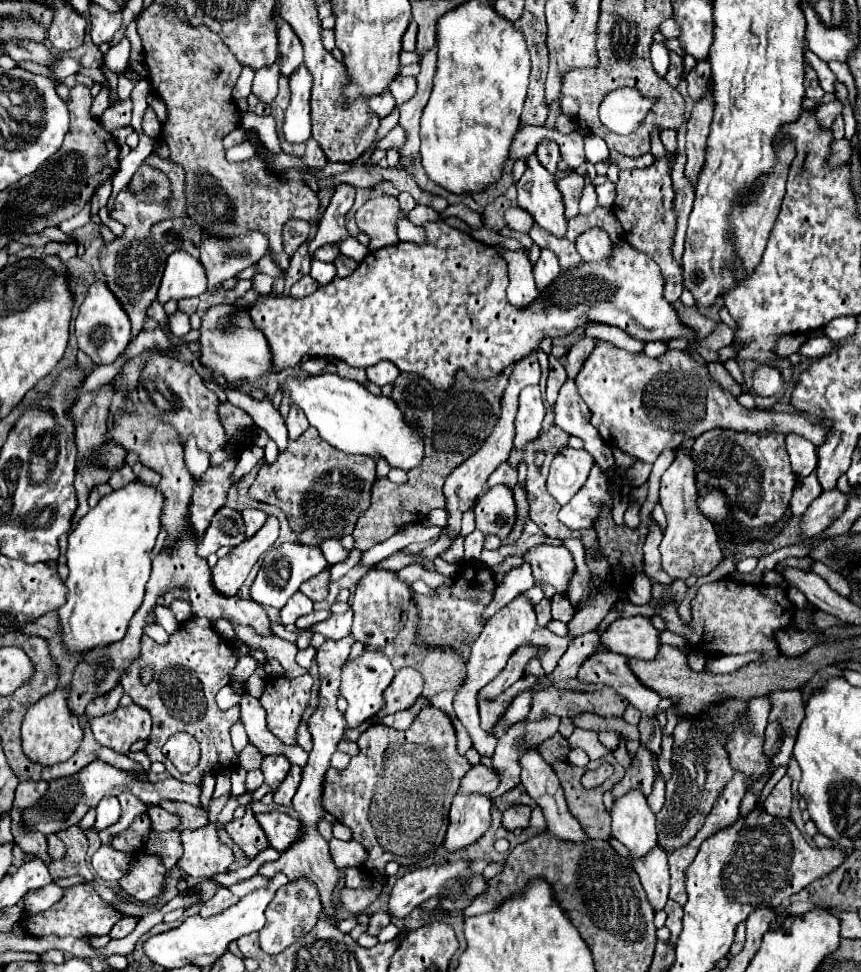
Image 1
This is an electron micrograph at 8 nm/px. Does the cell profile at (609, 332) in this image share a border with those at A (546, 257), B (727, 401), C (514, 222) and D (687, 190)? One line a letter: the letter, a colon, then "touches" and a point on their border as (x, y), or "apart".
A: apart
B: touches (619, 347)
C: apart
D: apart

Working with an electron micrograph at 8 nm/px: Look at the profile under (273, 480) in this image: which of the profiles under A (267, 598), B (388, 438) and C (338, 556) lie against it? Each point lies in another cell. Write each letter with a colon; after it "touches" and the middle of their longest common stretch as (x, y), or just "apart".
A: touches (307, 545)
B: touches (335, 447)
C: touches (327, 539)

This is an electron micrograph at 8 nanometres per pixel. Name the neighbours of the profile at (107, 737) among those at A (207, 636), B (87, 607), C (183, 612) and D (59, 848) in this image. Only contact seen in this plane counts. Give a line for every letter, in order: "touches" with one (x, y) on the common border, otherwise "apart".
A: touches (149, 716)
B: apart
C: apart
D: apart

